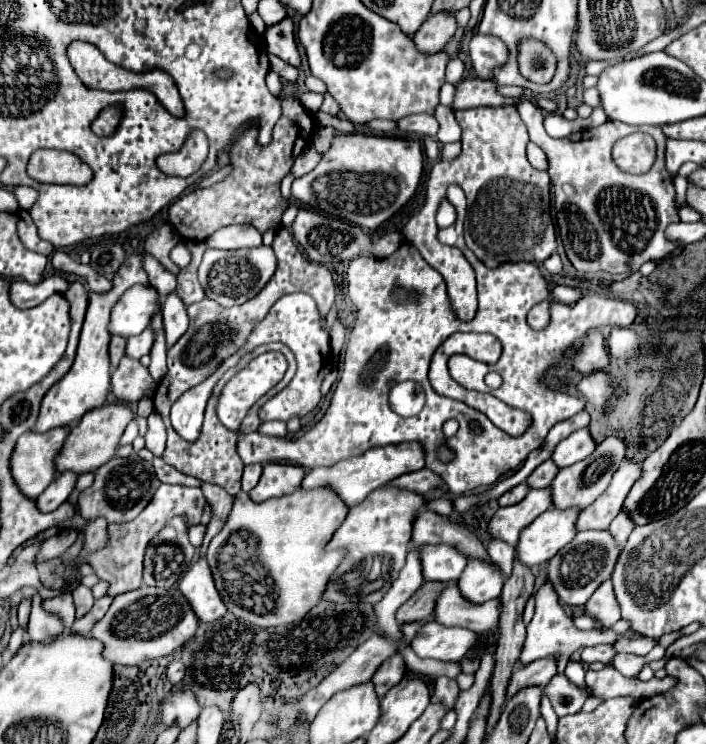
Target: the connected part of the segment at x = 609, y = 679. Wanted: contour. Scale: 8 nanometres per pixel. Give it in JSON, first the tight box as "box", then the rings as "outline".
{"box":[586,667,672,701],"outline":[[[604,667],[602,671],[586,671],[586,685],[592,689],[594,697],[600,697],[602,701],[612,699],[614,695],[632,695],[636,699],[646,699],[654,697],[660,693],[666,693],[672,685],[670,677],[656,679],[652,677],[650,681],[640,681],[640,679],[628,679],[620,675],[612,667]]]}

